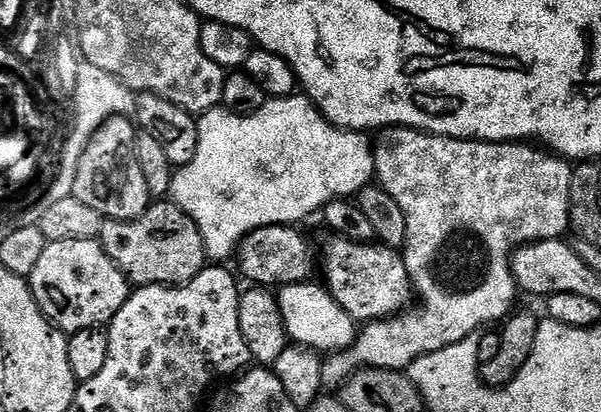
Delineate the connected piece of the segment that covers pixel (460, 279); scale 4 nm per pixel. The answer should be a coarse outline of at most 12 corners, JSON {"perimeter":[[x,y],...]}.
{"perimeter":[[387,128],[419,306],[323,361],[340,388],[501,323],[515,250],[570,230],[567,159]]}

